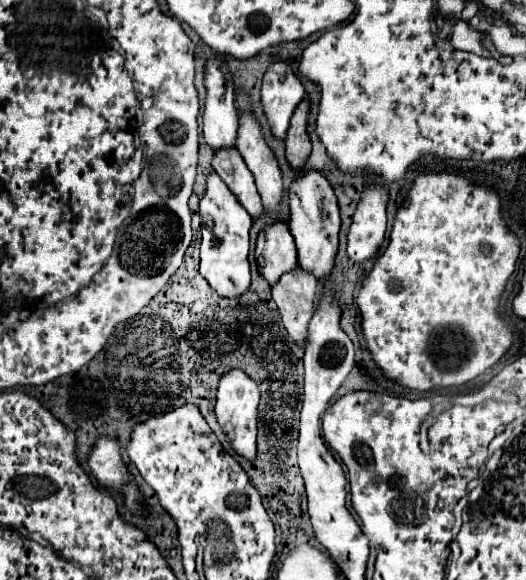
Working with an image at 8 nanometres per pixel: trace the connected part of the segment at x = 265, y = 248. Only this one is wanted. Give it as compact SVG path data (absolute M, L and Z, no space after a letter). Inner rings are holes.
M286 222L268 224L258 234L256 258L264 258L262 274L270 282L270 286L274 286L276 280L284 272L290 272L296 268L298 254L296 254L294 238L292 238Z

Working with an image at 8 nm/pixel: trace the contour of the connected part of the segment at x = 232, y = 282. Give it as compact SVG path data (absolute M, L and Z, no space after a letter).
M210 172L206 178L206 192L200 198L202 218L202 246L200 246L200 274L220 296L240 296L250 286L250 264L248 264L248 246L250 246L250 224L252 218L238 202L238 198L228 190L222 178L216 172Z

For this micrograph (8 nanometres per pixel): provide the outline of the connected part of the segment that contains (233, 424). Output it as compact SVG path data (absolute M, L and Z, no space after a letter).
M234 370L228 372L220 378L220 386L218 386L218 400L216 400L216 418L218 424L222 428L222 432L226 434L232 450L254 462L256 458L256 430L258 430L258 402L260 402L260 392L258 392L258 384L254 380L250 380L242 370Z

